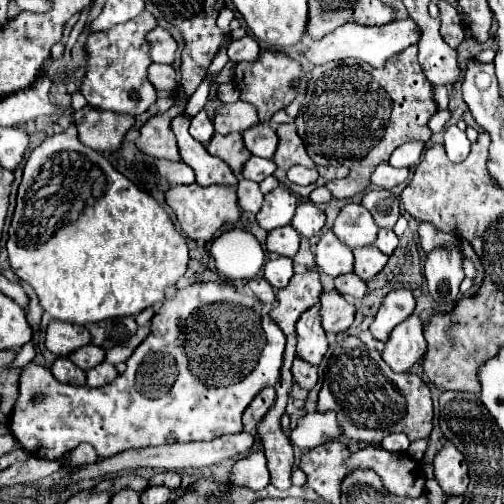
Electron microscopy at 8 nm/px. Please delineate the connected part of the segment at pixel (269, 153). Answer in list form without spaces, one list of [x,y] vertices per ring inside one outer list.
[[[259,123],[259,125],[253,125],[251,129],[247,129],[243,133],[243,141],[245,141],[245,147],[253,155],[265,157],[265,159],[271,159],[277,149],[277,135],[275,135],[273,127],[267,123]]]

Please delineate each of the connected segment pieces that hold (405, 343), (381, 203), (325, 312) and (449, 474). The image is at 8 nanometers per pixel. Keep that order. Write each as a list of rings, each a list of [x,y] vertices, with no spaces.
[[[417,315],[407,317],[399,323],[383,347],[383,361],[395,371],[409,371],[427,351],[427,341],[423,337],[423,321]]]
[[[373,189],[373,191],[365,193],[361,203],[363,203],[363,207],[367,207],[371,211],[371,215],[379,227],[391,229],[401,215],[399,199],[387,189]]]
[[[337,289],[321,293],[321,321],[323,329],[331,333],[343,333],[355,319],[355,305],[347,301]]]
[[[445,443],[433,459],[433,473],[437,483],[447,495],[463,495],[469,485],[465,457],[455,449],[455,445]]]

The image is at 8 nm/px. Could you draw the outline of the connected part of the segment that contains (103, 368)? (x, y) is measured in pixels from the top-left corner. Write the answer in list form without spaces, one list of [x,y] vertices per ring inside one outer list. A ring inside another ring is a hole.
[[[99,363],[97,367],[87,371],[87,385],[89,387],[103,387],[117,377],[117,369],[111,363]]]

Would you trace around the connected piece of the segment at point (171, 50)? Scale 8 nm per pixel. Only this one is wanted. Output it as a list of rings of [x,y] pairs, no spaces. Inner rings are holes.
[[[157,27],[155,31],[149,33],[149,41],[151,41],[151,59],[155,63],[173,63],[175,61],[177,41],[173,39],[173,35],[167,29]]]

